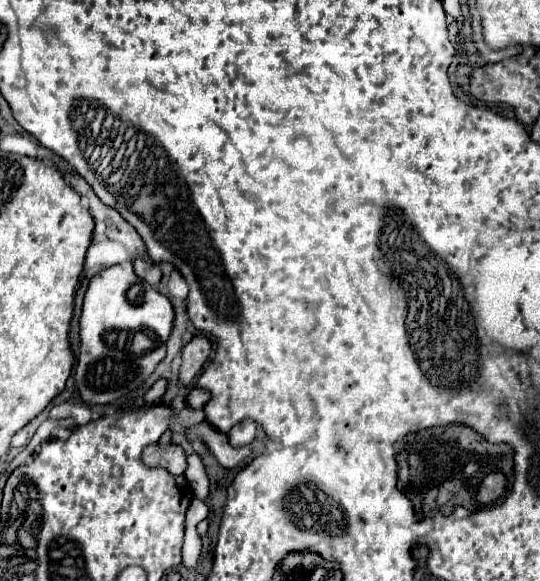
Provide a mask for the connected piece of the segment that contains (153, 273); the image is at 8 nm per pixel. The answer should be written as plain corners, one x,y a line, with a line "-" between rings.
136,258
136,260
134,260
134,270
136,270
138,276
142,276
142,278
144,278
148,284
152,284
152,286
158,286
160,280
162,280
162,270
160,270
160,266
154,264
154,262
144,262
144,260

